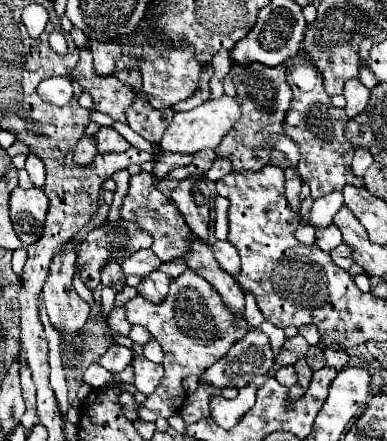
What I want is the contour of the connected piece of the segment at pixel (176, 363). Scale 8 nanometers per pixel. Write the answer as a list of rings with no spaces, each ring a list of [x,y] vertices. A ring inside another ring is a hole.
[[[187,270],[179,278],[171,282],[171,290],[161,304],[147,302],[143,296],[131,298],[127,304],[127,320],[145,326],[153,338],[161,344],[165,352],[163,368],[165,376],[157,390],[147,396],[143,404],[139,404],[139,418],[147,422],[155,422],[159,416],[169,418],[183,406],[187,394],[183,390],[183,380],[189,374],[203,374],[211,364],[215,364],[227,350],[249,332],[249,324],[245,318],[237,318],[225,302],[219,298],[217,290],[209,286],[205,278],[199,278],[195,272]]]

